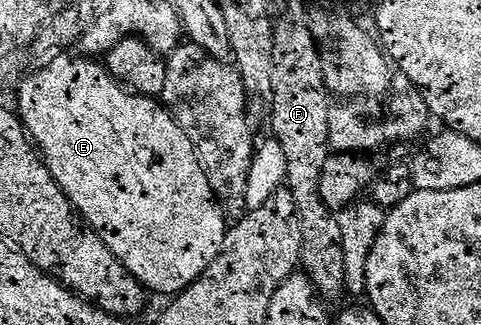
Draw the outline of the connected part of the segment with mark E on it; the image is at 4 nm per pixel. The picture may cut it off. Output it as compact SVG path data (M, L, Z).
M67 55L48 63L48 67L31 72L31 77L22 85L18 93L18 106L16 112L33 144L40 150L44 163L49 166L50 173L60 187L68 195L68 199L74 204L75 210L84 218L91 230L101 237L104 244L114 252L122 261L122 266L129 271L133 277L138 278L147 290L155 289L158 293L170 293L177 295L189 289L194 282L198 281L210 264L217 259L222 252L228 232L226 217L222 214L219 198L216 196L210 179L206 174L206 168L202 166L202 160L198 158L198 151L194 147L194 138L178 124L173 113L161 100L153 97L139 97L137 93L126 88L121 81L117 81L113 75L106 70L105 64L96 62L86 55Z

